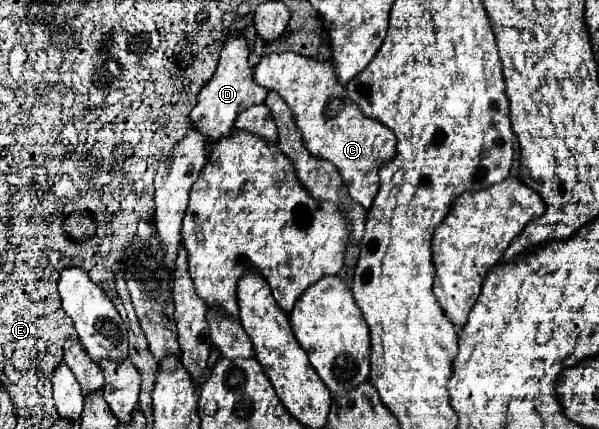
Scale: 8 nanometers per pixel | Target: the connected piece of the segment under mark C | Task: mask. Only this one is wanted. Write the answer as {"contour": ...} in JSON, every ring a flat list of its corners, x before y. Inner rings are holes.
{"contour":[[269,53,269,55,263,55,259,65,255,67,255,81,265,89,277,91,287,101,287,105,291,107,291,111,295,115,297,127,303,133,303,141,305,141,305,147,309,149,309,153,335,163,335,167,339,169,343,181,349,189,349,195,357,203,361,203,365,209,369,209,377,195,377,189,379,189,379,169,381,169,381,165,385,165,385,161,391,161,391,157,395,155,397,137,389,127,385,127,383,123,379,123,371,117,365,117,361,113,361,109,355,105,355,101,347,95,345,85,339,83,333,61,317,61,317,59,311,59,305,55,297,55,297,53,279,53,279,55]]}

